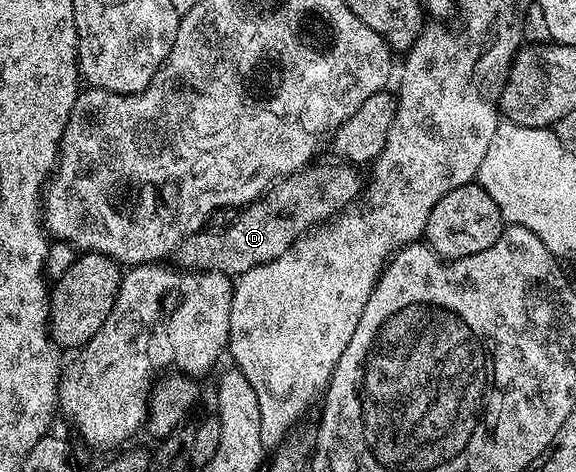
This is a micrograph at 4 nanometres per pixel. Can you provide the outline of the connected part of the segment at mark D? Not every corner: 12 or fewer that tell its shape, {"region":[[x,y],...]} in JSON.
{"region":[[315,162],[227,228],[184,237],[183,271],[237,277],[361,196],[359,168]]}

